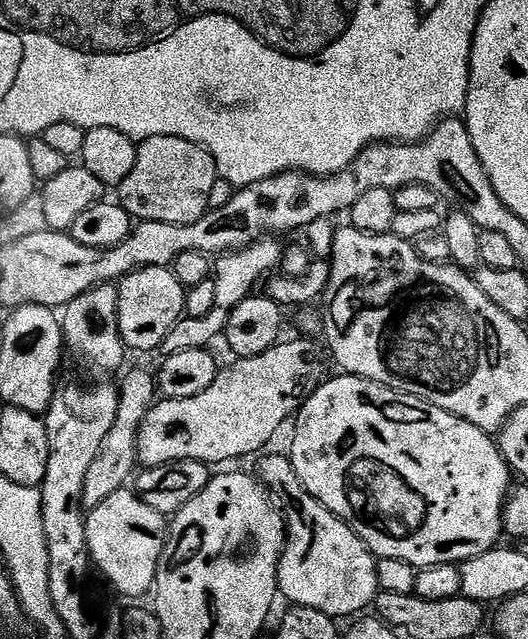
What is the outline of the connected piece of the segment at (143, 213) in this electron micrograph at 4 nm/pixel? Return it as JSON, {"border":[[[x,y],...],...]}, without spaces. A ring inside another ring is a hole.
{"border":[[[154,136],[140,140],[137,144],[137,162],[133,162],[133,171],[125,182],[117,185],[117,203],[131,215],[132,221],[165,222],[173,226],[185,226],[197,222],[209,211],[209,193],[213,191],[213,182],[219,180],[219,171],[213,158],[201,146],[176,136]]]}

